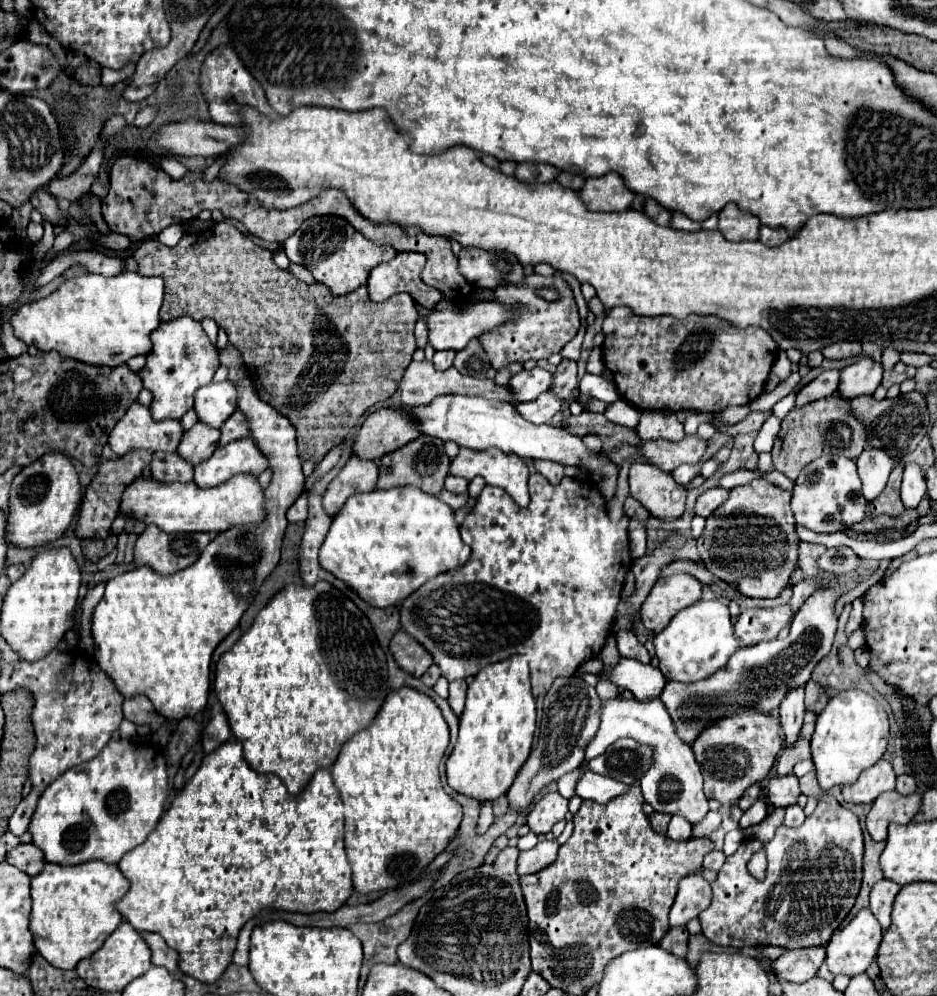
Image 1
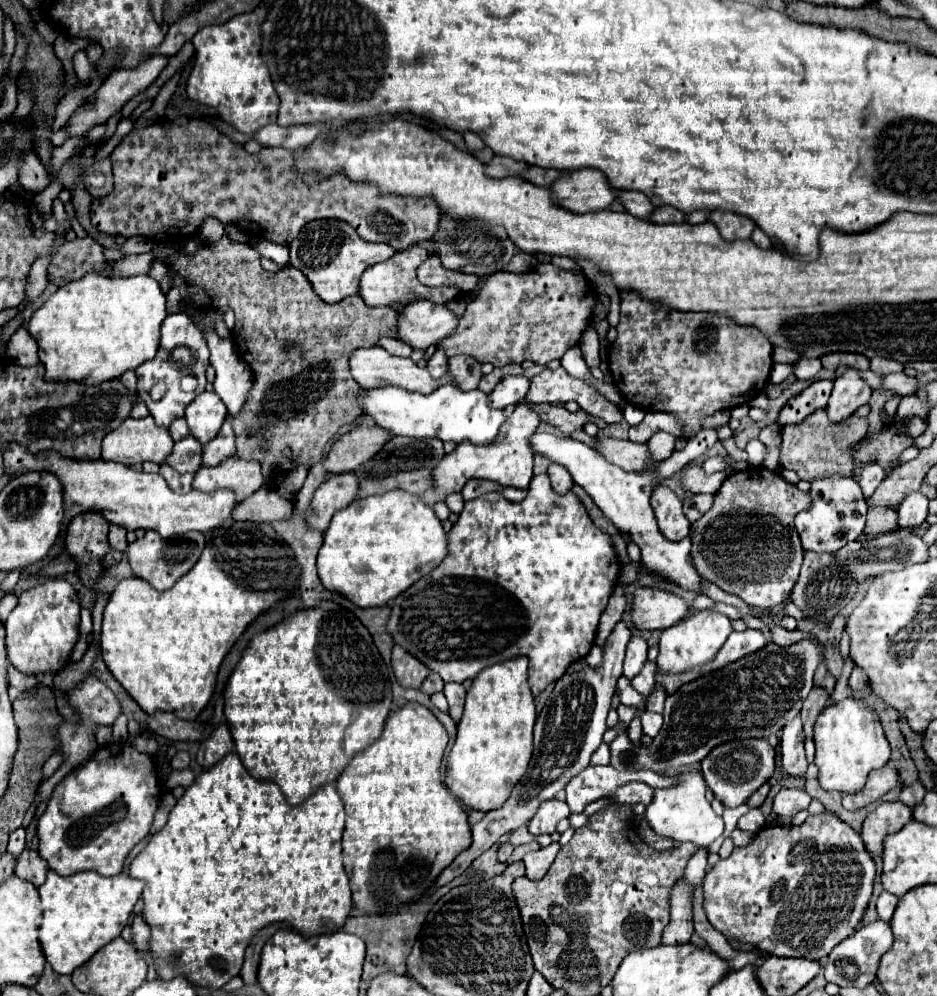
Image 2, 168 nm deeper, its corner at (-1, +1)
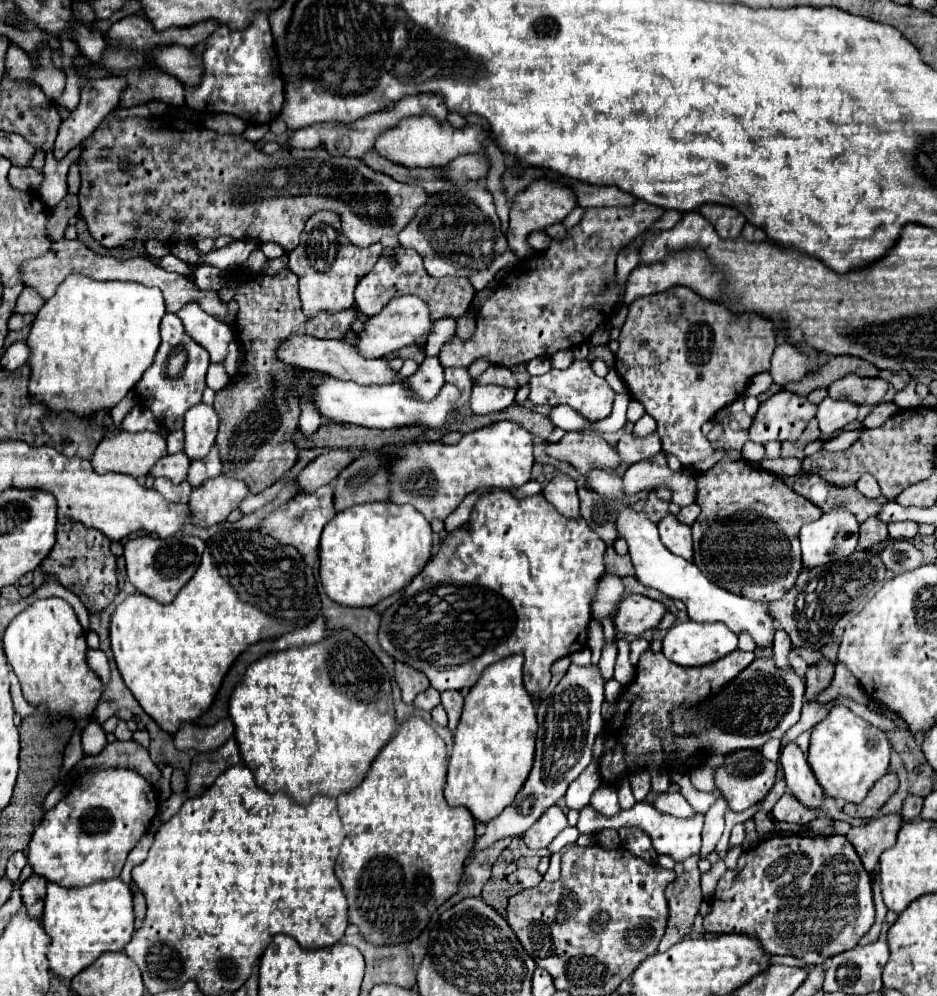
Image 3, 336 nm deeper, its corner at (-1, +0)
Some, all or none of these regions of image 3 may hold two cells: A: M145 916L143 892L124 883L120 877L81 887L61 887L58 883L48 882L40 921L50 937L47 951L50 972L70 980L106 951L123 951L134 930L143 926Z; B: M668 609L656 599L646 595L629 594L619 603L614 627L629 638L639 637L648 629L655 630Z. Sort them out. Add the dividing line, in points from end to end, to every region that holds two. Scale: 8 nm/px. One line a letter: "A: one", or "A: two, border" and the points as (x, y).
A: two, border (130, 886), (133, 908), (134, 929)
B: one

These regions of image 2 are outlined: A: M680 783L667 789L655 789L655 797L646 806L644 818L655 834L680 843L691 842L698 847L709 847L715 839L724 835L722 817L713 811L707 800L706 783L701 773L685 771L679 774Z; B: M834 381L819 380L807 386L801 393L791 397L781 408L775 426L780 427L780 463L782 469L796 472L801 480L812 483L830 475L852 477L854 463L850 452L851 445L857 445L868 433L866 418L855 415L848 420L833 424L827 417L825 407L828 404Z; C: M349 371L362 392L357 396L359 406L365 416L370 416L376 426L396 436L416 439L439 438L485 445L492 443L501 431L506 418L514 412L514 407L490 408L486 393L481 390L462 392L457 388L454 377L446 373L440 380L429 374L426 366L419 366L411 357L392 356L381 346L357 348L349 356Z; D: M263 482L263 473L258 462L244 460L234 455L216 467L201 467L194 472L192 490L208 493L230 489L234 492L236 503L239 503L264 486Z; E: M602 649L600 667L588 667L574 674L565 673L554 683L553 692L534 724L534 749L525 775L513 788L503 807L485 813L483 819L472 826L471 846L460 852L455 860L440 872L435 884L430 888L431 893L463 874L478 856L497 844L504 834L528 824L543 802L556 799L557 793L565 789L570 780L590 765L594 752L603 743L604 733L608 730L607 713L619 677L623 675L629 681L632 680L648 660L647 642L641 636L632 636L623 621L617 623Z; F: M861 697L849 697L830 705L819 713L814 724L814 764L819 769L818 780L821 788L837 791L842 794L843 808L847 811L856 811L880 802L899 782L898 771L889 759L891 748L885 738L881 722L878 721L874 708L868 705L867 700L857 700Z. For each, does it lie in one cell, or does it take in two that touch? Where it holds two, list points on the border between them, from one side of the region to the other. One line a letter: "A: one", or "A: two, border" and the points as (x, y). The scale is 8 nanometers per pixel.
A: one
B: two, border (823, 409), (816, 409), (798, 423), (787, 424), (781, 428)
C: two, border (455, 385), (453, 383), (443, 383), (428, 393), (412, 391), (391, 384), (362, 389)
D: one
E: two, border (632, 636), (625, 647), (621, 668), (622, 674)
F: two, border (890, 764), (888, 763), (878, 769), (873, 769), (867, 775), (861, 789), (842, 795)

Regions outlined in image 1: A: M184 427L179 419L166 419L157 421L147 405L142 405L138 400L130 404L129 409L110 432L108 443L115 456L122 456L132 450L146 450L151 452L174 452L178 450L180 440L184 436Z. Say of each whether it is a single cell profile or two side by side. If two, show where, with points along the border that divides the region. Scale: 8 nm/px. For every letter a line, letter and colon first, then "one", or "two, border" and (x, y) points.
A: one

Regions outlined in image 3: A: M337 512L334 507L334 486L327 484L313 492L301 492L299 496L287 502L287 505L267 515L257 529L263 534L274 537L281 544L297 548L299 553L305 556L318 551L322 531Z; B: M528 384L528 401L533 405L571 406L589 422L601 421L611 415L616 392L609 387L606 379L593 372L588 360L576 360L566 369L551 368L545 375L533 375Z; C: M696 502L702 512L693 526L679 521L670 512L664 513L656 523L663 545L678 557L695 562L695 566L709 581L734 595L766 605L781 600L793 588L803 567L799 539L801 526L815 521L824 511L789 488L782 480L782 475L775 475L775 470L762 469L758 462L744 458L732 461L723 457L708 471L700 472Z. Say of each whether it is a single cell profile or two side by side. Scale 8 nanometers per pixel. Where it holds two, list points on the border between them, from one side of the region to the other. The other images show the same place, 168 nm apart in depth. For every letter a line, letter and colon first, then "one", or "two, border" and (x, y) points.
A: one
B: one
C: two, border (692, 526), (692, 543), (692, 560)

